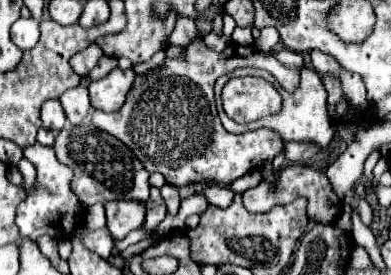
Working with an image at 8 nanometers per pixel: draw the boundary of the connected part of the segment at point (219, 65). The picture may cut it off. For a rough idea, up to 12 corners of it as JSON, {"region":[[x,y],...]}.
{"region":[[203,43],[135,75],[125,105],[93,127],[173,187],[229,185],[283,149],[271,129],[225,131],[215,81],[299,69],[273,51]]}

